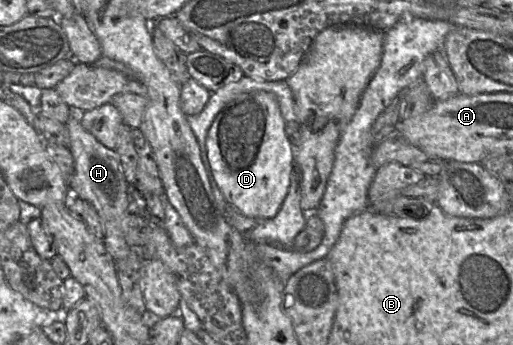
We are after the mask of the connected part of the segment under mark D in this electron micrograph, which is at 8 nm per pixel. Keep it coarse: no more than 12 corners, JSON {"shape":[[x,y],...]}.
{"shape":[[278,100],[230,101],[206,147],[226,200],[277,215],[295,171]]}

